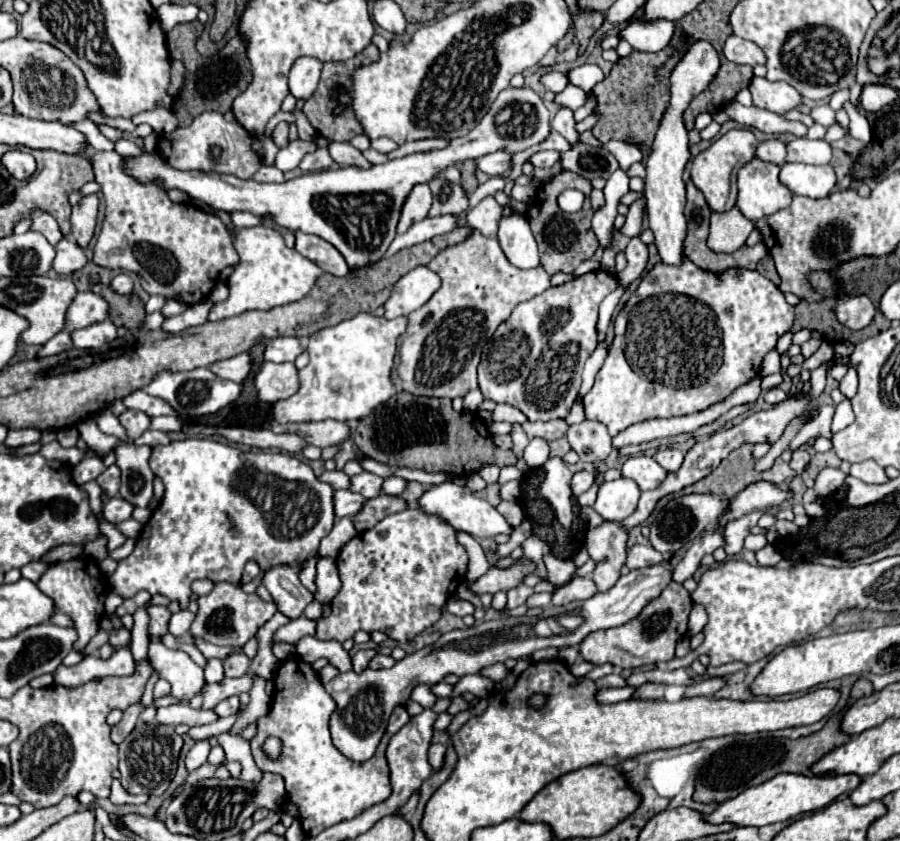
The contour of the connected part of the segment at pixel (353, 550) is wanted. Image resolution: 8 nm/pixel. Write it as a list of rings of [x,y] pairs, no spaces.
[[[402,510],[352,538],[338,554],[342,588],[332,600],[332,614],[318,620],[318,640],[344,642],[354,632],[384,632],[390,640],[410,642],[442,616],[444,602],[466,576],[468,554],[456,542],[456,530],[436,514]]]

